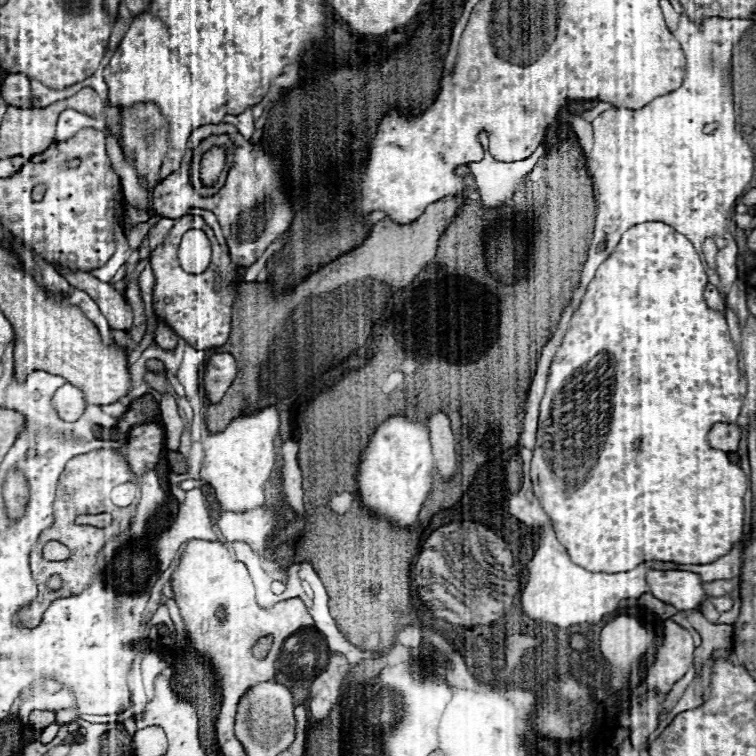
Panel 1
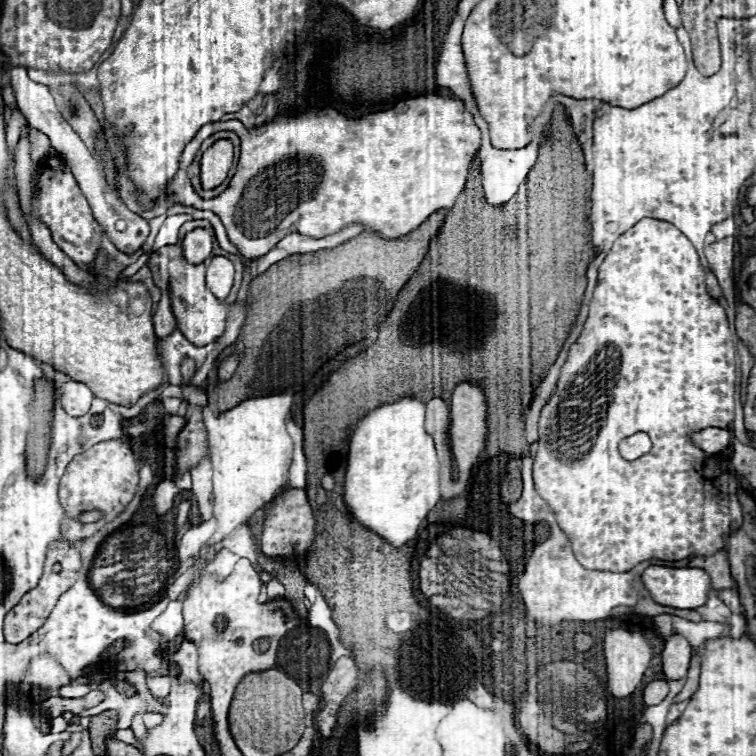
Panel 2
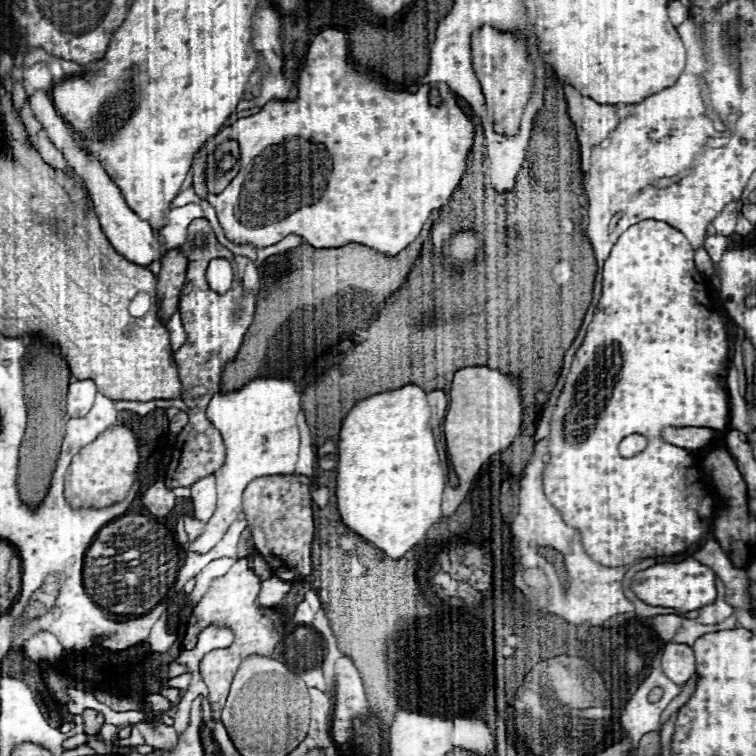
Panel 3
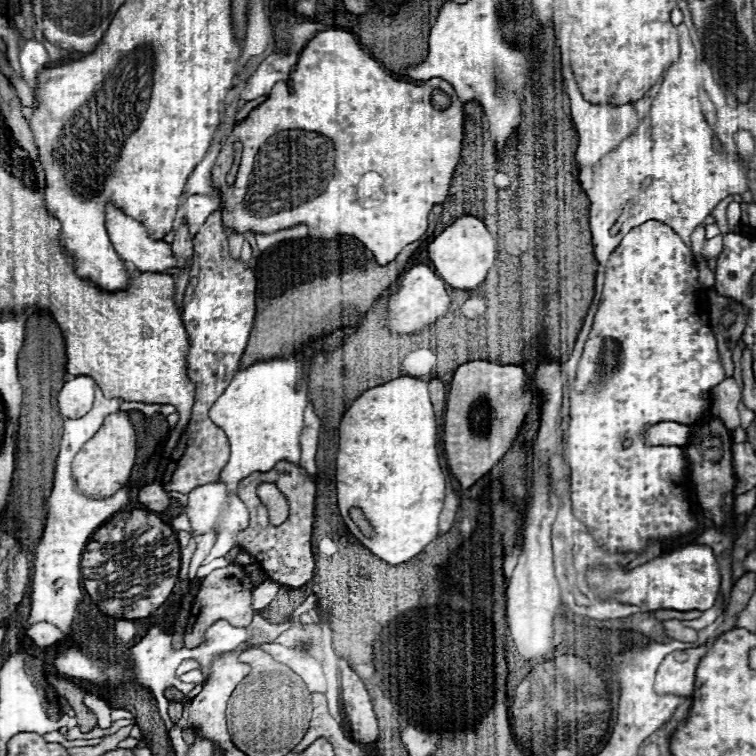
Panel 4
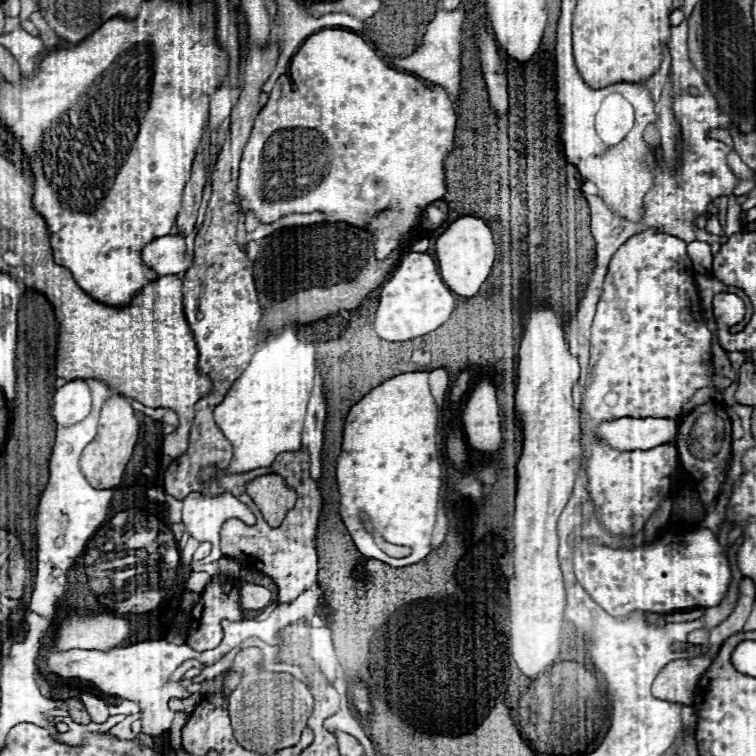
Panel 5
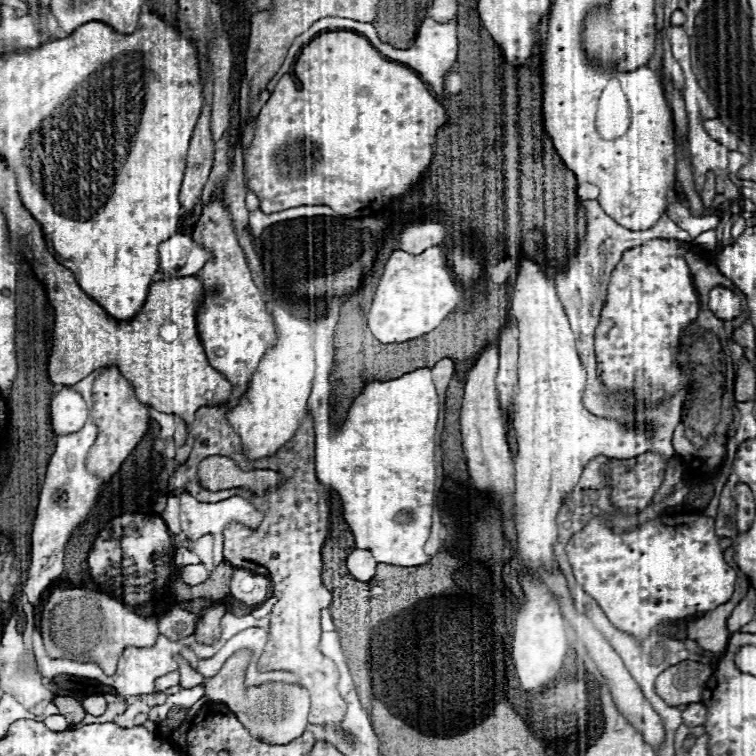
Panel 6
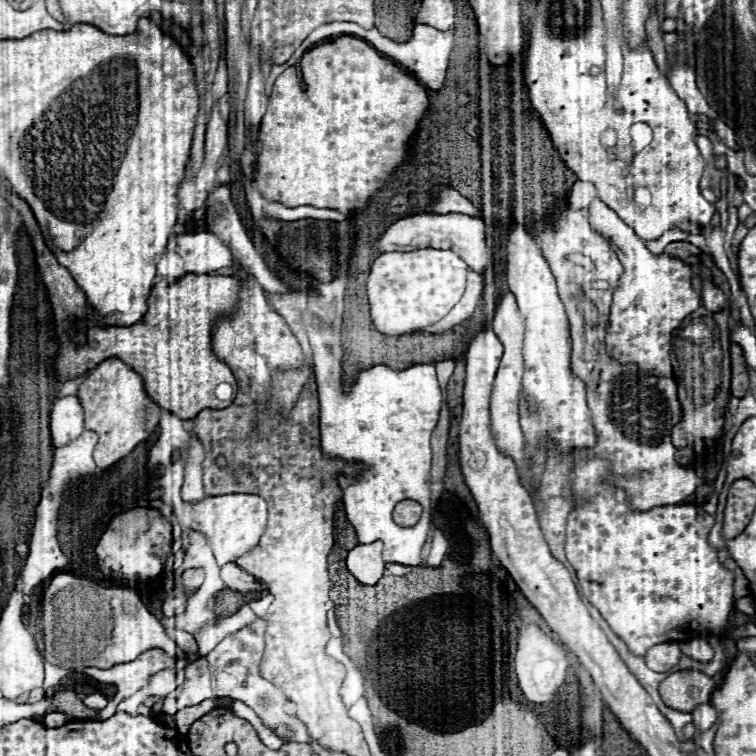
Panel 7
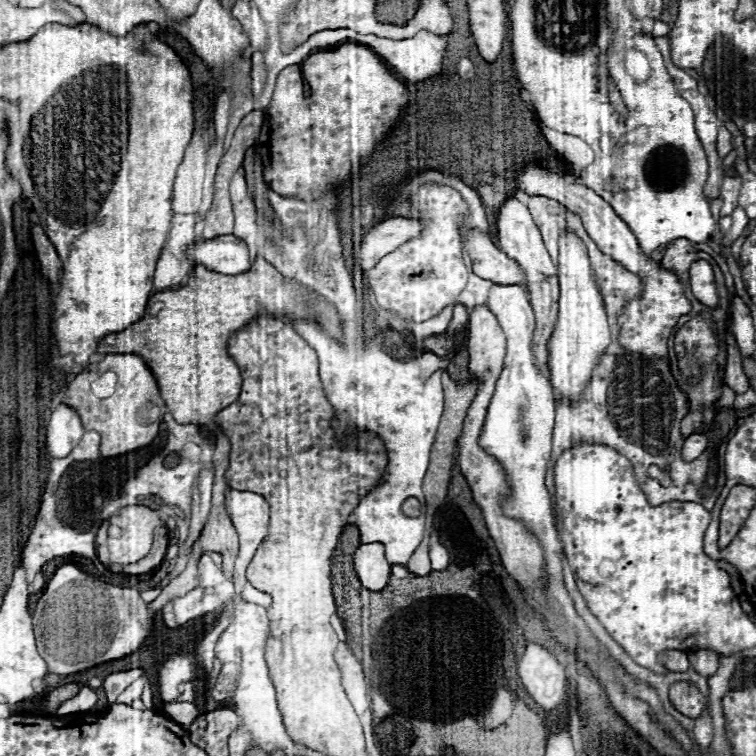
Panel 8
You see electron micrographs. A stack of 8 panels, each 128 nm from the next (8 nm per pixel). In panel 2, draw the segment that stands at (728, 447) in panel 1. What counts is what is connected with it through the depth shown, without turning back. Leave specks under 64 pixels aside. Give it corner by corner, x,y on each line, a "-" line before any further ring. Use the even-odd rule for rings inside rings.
704,428
692,434
692,442
706,454
722,452
730,444
730,440
732,440
732,432
722,428

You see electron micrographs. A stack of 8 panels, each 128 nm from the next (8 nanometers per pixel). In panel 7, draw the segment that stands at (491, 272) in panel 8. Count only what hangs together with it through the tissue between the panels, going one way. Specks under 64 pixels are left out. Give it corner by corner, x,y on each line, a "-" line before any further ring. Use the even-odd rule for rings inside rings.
418,214
396,220
378,238
374,248
382,254
382,252
412,252
416,248
428,248
428,246
454,250
478,274
486,274
486,270
492,264
492,256
486,246
486,232
482,218
472,218
464,214

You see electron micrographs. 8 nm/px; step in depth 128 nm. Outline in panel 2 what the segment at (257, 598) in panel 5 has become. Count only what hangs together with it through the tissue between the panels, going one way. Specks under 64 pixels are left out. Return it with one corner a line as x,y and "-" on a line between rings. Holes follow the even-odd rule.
268,580
268,582
266,582
266,596
268,596
270,600
282,598
282,596
284,596
284,586
282,586
278,580

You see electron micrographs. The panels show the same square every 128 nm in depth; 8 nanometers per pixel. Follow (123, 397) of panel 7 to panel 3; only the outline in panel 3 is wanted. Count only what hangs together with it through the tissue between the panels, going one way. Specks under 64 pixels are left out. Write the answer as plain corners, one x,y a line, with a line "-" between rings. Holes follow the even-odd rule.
114,424
106,428
94,442
84,446
72,458
72,464
66,472
66,486
64,486
64,496
68,504
72,504
74,508
84,508
84,506
104,508
124,500
124,496
128,494
130,486
136,480
138,460
140,456
138,456
134,432
124,424

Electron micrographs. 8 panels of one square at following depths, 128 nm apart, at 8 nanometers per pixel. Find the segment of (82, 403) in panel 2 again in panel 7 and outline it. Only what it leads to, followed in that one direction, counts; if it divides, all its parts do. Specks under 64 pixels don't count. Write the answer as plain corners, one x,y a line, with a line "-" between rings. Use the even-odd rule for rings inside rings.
64,396
54,402
50,412
50,434
54,448
66,446
84,432
84,412
76,396

